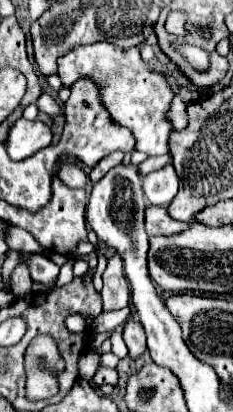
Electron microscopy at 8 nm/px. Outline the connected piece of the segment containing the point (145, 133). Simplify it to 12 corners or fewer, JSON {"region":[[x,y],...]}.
{"region":[[99,42],[57,60],[97,84],[137,150],[167,154],[173,90],[137,48]]}

